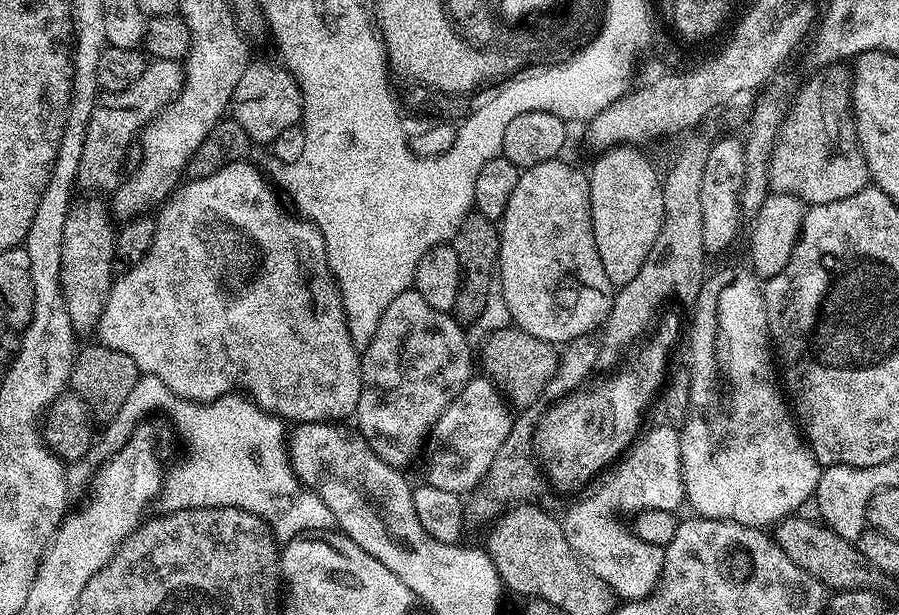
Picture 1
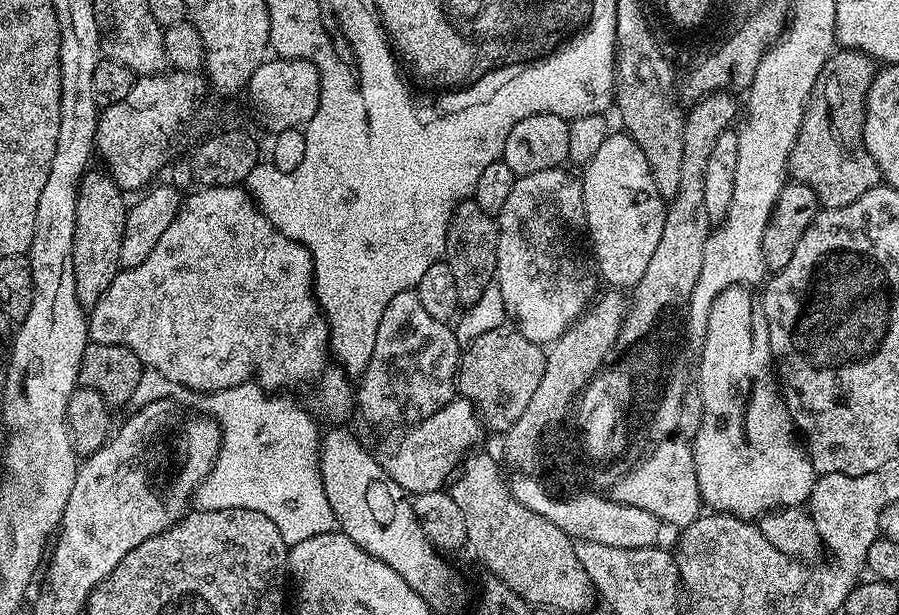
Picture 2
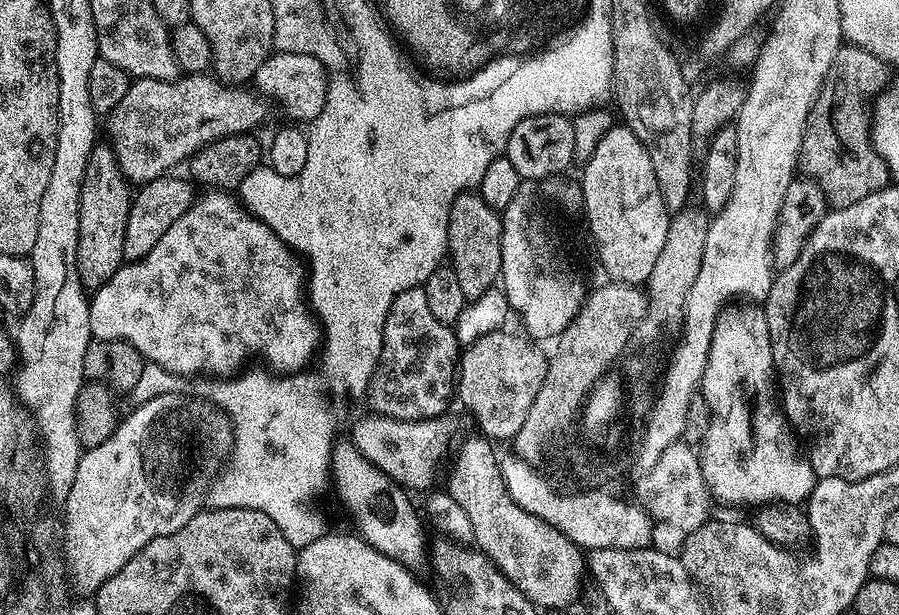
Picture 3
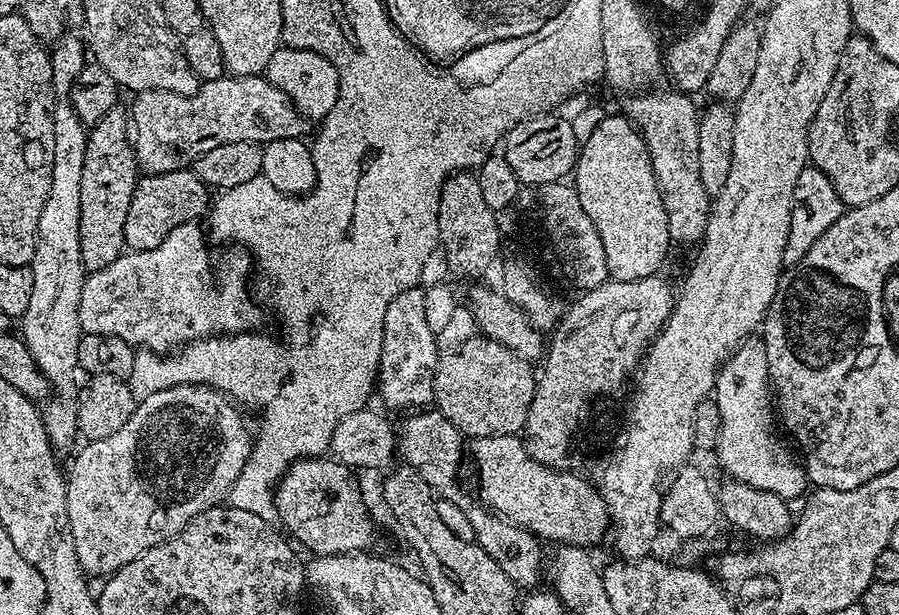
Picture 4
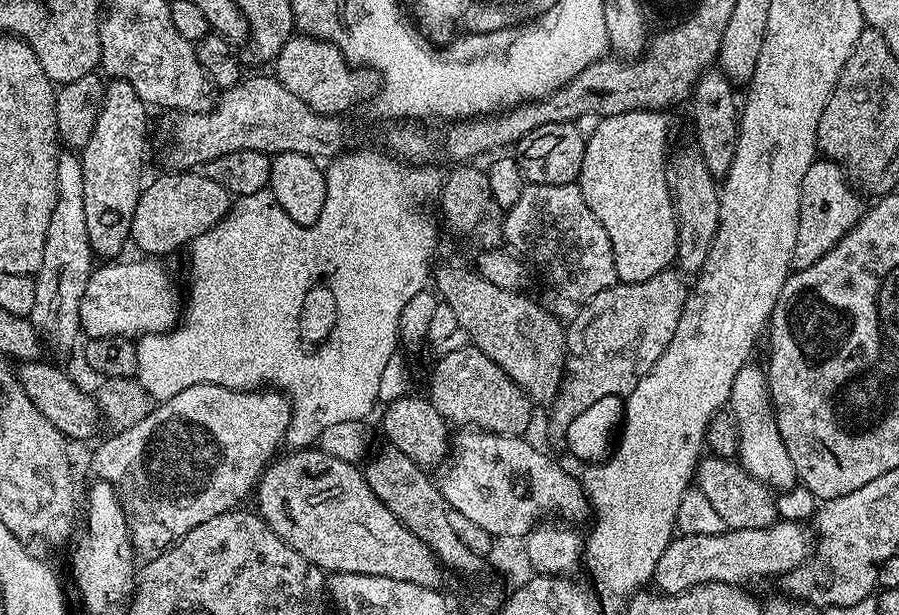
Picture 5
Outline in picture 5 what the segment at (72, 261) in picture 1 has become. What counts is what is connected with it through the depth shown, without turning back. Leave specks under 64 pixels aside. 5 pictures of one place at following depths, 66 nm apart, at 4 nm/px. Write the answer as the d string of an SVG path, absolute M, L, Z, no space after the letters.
M115 78L107 81L104 90L104 105L98 114L98 122L94 122L94 130L79 153L82 162L82 199L86 213L86 234L90 238L90 246L97 257L116 258L124 247L129 247L134 222L134 206L138 206L138 198L145 183L144 176L144 135L148 132L149 105L138 98L138 90L130 86L130 82Z

